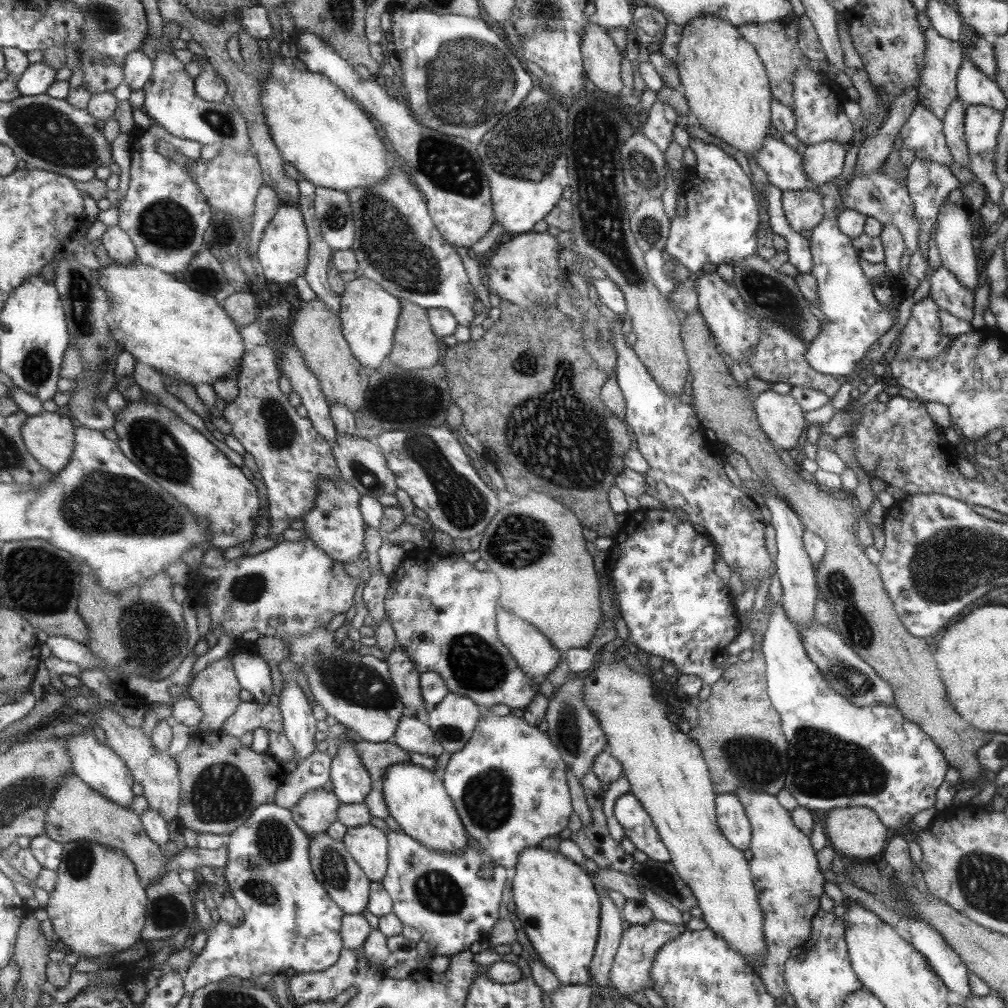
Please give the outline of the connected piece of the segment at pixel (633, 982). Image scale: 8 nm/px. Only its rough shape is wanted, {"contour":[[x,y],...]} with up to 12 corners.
{"contour":[[684,924],[630,925],[610,969],[626,998],[651,988],[656,952]]}

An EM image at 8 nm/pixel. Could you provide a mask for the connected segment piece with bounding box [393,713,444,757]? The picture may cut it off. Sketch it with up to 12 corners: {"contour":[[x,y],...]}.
{"contour":[[409,713],[393,741],[410,753],[438,757],[434,732]]}

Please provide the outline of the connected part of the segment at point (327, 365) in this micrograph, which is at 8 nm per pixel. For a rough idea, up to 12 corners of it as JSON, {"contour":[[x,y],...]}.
{"contour":[[301,301],[290,339],[329,404],[359,412],[370,386],[341,319]]}

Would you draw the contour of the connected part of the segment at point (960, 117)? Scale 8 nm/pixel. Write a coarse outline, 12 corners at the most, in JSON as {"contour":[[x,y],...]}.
{"contour":[[958,98],[943,120],[953,160],[969,164],[965,109]]}

